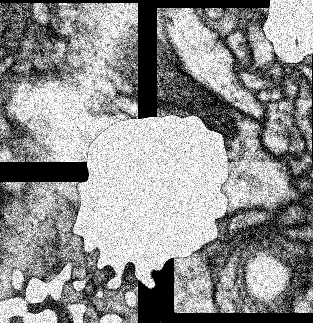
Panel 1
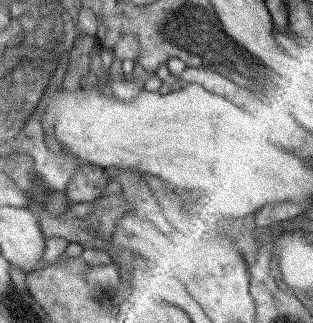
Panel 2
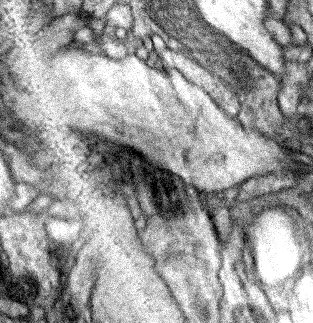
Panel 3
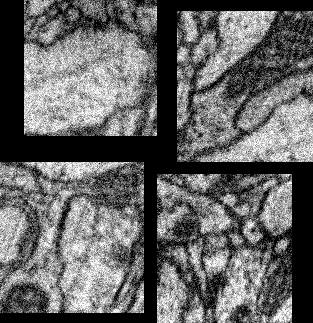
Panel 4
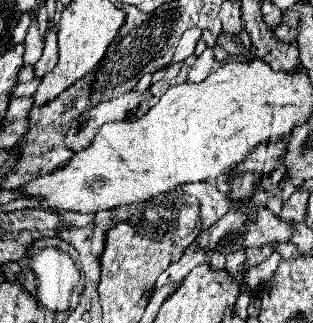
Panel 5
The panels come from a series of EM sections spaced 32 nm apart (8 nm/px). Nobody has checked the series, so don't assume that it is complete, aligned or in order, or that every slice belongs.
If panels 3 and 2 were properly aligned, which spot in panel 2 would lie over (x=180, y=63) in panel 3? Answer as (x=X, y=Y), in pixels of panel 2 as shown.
(x=201, y=76)

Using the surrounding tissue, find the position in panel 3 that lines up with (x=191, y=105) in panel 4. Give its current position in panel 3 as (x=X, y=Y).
(x=277, y=85)

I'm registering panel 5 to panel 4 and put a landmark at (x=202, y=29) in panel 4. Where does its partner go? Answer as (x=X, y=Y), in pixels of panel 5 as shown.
(x=45, y=44)

